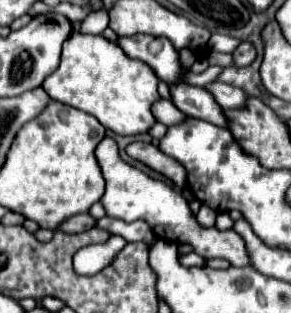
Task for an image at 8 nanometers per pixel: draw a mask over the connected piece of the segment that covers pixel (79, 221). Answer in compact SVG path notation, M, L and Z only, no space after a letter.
M82 213L82 215L76 215L76 217L68 217L58 229L66 231L66 233L82 233L90 227L94 227L94 219L88 213Z

